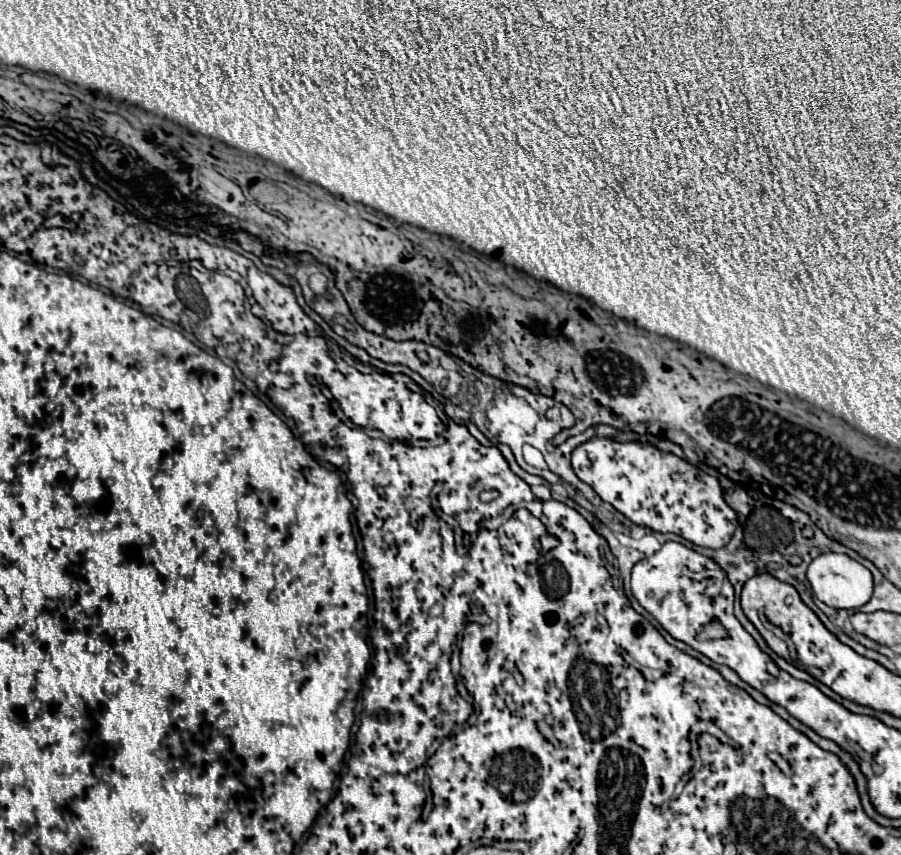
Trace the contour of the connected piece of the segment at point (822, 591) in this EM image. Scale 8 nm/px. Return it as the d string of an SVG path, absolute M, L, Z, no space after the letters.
M821 553L807 569L807 579L819 601L833 609L859 609L873 595L873 575L861 563L853 561L843 553Z

